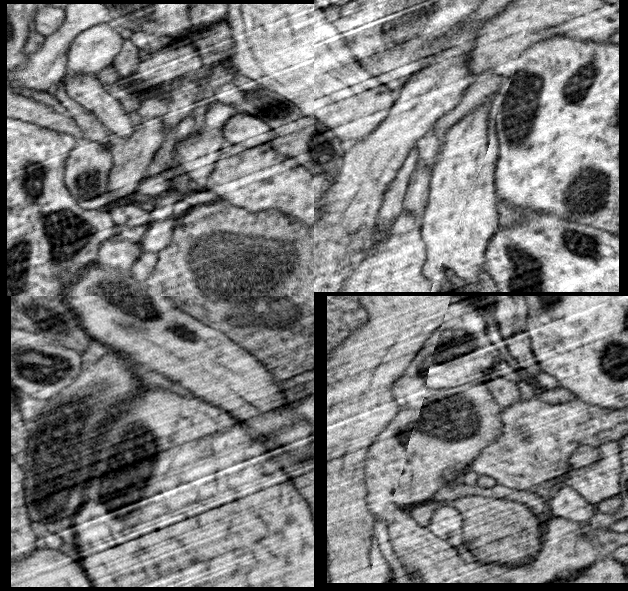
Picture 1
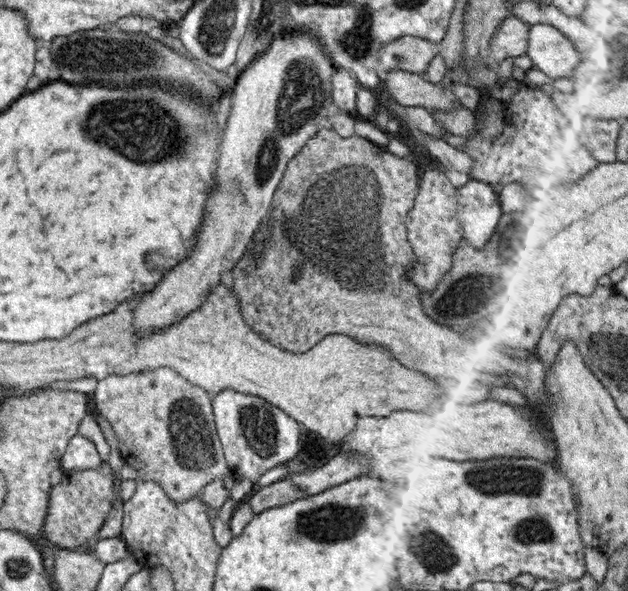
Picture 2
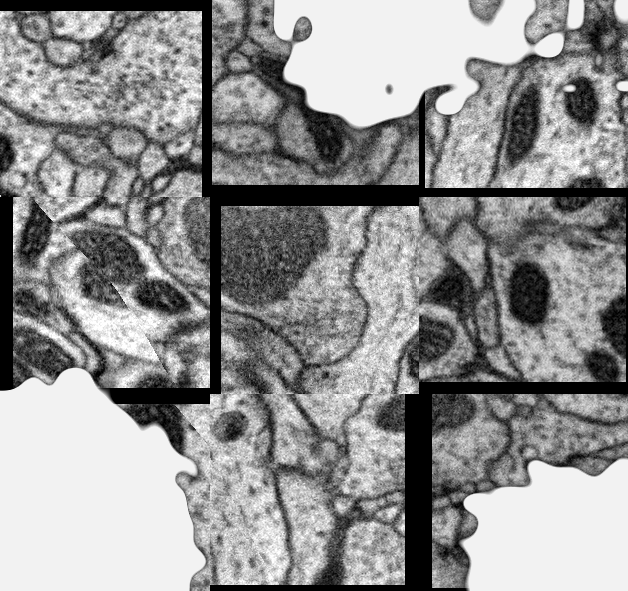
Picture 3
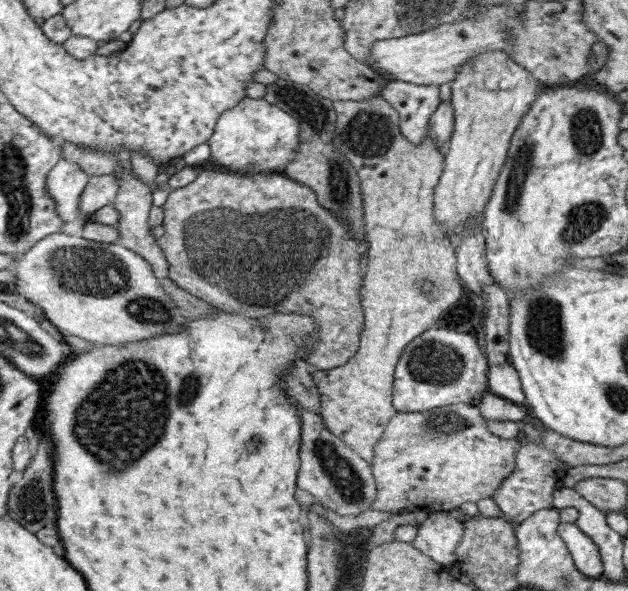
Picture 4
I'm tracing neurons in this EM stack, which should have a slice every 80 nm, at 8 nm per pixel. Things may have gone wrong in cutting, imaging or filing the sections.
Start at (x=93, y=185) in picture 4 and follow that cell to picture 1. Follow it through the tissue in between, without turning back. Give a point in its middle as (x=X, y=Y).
(x=132, y=156)

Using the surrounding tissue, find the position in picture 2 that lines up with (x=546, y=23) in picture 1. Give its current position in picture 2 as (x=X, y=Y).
(x=603, y=492)

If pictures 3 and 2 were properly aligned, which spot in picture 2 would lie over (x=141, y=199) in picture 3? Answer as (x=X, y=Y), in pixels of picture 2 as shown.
(x=366, y=117)

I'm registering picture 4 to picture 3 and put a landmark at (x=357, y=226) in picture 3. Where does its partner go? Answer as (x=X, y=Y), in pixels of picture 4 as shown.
(x=355, y=231)

